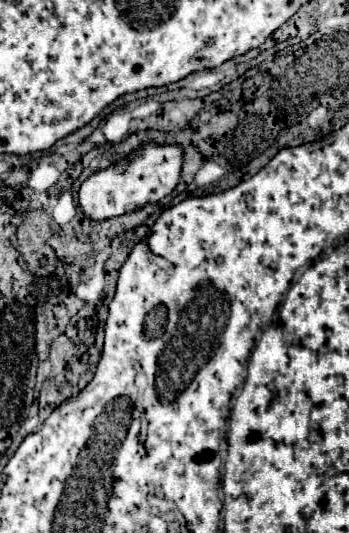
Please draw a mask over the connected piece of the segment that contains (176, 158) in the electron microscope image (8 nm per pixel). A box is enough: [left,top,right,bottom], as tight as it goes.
[79,144,183,220]

